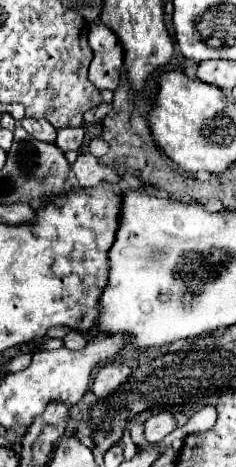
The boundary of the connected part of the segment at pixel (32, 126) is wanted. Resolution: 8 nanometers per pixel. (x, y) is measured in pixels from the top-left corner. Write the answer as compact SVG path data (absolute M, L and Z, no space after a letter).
M24 117L22 127L38 141L44 143L54 143L56 141L56 129L46 121L46 119L32 119L32 117Z

